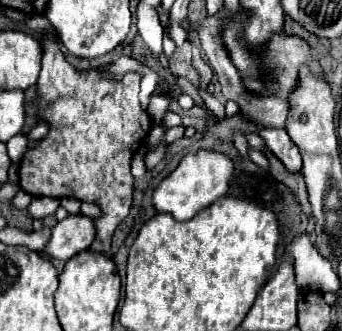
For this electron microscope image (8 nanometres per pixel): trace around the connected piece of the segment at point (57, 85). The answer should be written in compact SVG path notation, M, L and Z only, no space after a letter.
M49 30L49 32L43 32L41 36L43 36L43 60L41 60L41 74L37 80L39 94L41 94L39 116L51 124L51 132L43 138L43 142L37 148L25 152L19 168L19 184L31 196L55 196L55 198L71 196L81 202L99 204L105 216L95 220L97 238L89 250L105 252L111 256L109 246L111 246L113 230L129 214L129 208L133 202L133 182L135 182L131 174L131 158L135 154L133 150L141 146L141 142L151 130L153 120L141 108L137 74L127 74L123 76L123 80L107 80L97 70L89 70L89 76L77 76L77 70L73 70L73 66L65 60L59 48L57 34Z

